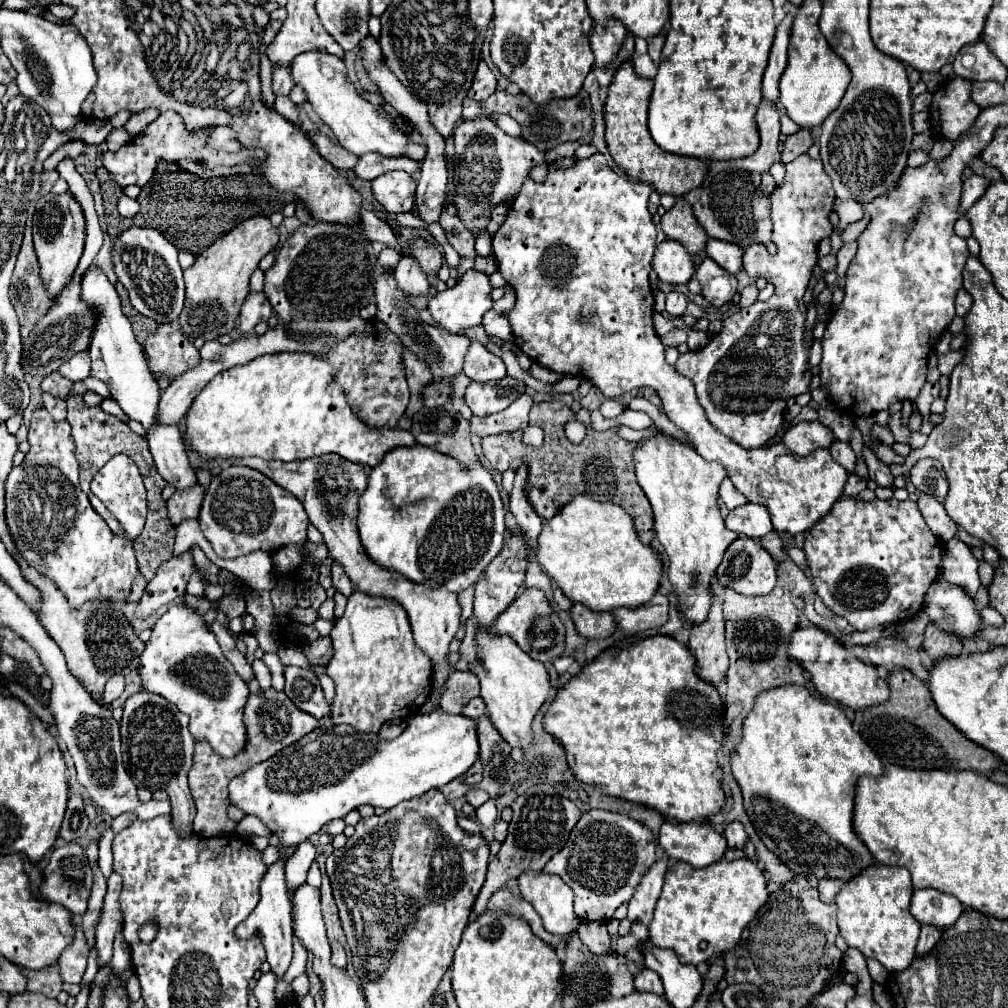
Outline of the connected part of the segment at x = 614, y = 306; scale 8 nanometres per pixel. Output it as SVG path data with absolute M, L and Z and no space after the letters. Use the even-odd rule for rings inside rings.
M596 152L592 154L590 158L586 160L576 160L570 168L554 168L554 166L548 166L548 178L544 184L534 184L530 178L528 178L528 184L524 184L524 192L516 198L516 202L512 202L510 206L510 212L506 216L506 222L504 226L500 226L500 230L492 236L492 254L498 262L498 272L502 274L502 278L514 288L516 292L516 306L508 312L508 320L510 320L510 326L512 326L512 334L514 334L514 342L518 344L518 348L530 358L534 360L536 364L556 372L556 374L562 374L562 376L578 376L578 378L584 378L588 382L592 382L604 396L608 398L616 398L616 396L622 396L630 390L638 390L638 388L654 388L658 392L658 396L662 398L662 406L664 406L664 412L666 416L680 428L686 432L692 448L704 458L704 460L712 460L712 462L718 462L726 468L728 472L728 478L732 480L732 484L736 486L736 490L740 494L744 494L748 498L748 502L754 502L754 504L762 504L768 508L770 512L770 518L772 518L772 524L776 530L784 530L784 532L794 532L794 534L802 534L802 532L808 532L824 514L828 514L834 506L834 502L840 500L842 496L842 488L844 488L844 480L848 478L848 472L830 456L830 450L828 448L818 448L814 450L812 454L808 454L806 458L802 456L796 456L792 452L788 452L788 448L778 442L774 446L764 446L764 448L756 448L756 450L744 450L740 448L736 442L728 440L724 434L718 434L714 432L714 428L708 424L706 416L704 416L704 410L700 408L698 404L698 398L696 398L696 390L694 390L694 384L692 380L688 380L686 376L680 376L676 372L674 366L666 364L664 360L664 344L660 342L660 338L656 336L654 332L654 326L652 326L652 314L654 314L654 294L652 294L652 288L650 288L650 260L652 260L652 254L654 254L654 248L656 248L656 228L652 224L652 216L646 208L648 204L648 198L650 198L650 192L652 188L648 184L640 184L640 182L626 182L622 176L616 176L616 172L606 164L606 158ZM764 484L768 486L768 492L764 494Z

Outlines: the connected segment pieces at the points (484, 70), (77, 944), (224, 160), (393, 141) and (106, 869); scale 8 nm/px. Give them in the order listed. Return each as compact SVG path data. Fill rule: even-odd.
M482 60L480 66L478 66L478 72L474 76L474 84L472 84L470 92L468 92L468 98L476 100L476 102L482 102L482 100L490 98L496 92L496 86L498 86L498 80L496 80L494 72Z
M74 926L74 940L60 954L60 958L56 962L62 982L80 984L82 976L86 972L86 962L88 962L88 942L86 942L82 926Z
M164 112L152 124L148 124L146 130L140 136L136 136L130 144L124 144L116 152L106 152L104 154L104 168L108 172L112 172L114 178L116 178L116 182L124 188L128 184L136 184L136 186L148 184L148 180L152 178L152 172L154 172L158 160L178 162L182 158L190 158L190 160L204 162L208 168L214 168L214 166L242 164L242 162L248 162L252 158L264 158L262 152L248 152L248 150L240 150L236 154L212 152L212 150L206 148L206 136L208 136L208 132L210 132L208 128L206 130L196 130L196 132L186 132L184 122L182 122L182 118L176 112Z
M310 52L310 56L296 56L296 60L292 60L288 68L294 84L304 90L306 100L310 102L314 112L332 128L334 136L348 152L356 156L368 152L380 152L384 156L404 156L406 136L396 130L394 118L390 116L390 112L384 110L384 106L372 104L362 98L362 94L346 74L344 60L332 54Z
M99 841L98 866L102 874L108 879L113 872L112 841Z

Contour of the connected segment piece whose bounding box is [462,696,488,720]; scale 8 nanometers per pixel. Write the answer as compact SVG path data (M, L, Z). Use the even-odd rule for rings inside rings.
M480 696L478 698L474 698L464 710L462 710L462 714L464 716L468 716L468 718L480 718L480 716L486 716L488 714L488 710L486 710L486 702L484 700L480 700Z

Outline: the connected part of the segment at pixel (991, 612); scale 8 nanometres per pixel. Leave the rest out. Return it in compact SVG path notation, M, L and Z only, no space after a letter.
M982 608L982 610L978 610L980 612L980 622L984 622L984 624L992 624L992 626L1002 626L1002 616L994 610L994 608Z

